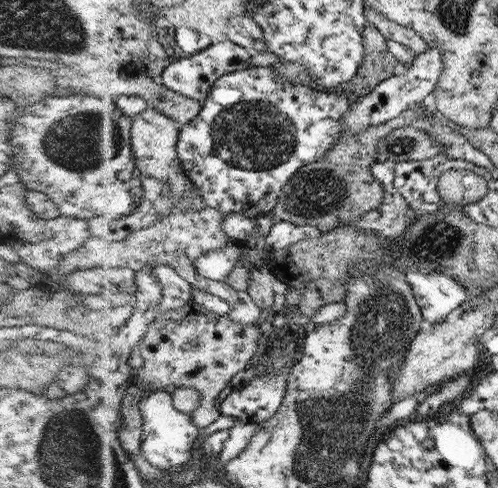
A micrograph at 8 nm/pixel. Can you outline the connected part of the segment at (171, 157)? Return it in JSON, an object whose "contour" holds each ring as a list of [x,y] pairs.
{"contour":[[[153,106],[146,113],[136,115],[134,118],[133,149],[143,176],[153,176],[163,180],[173,188],[175,196],[183,196],[186,192],[191,194],[191,190],[195,188],[195,182],[187,174],[178,152],[182,125]]]}

